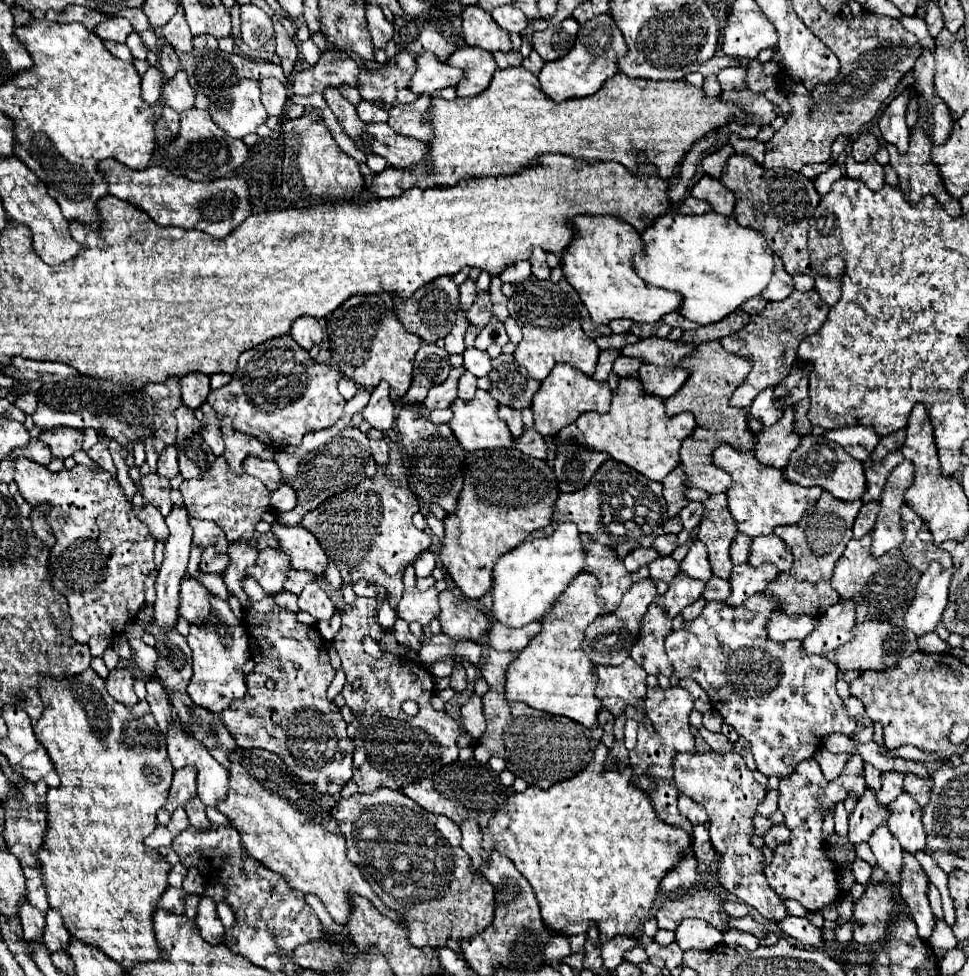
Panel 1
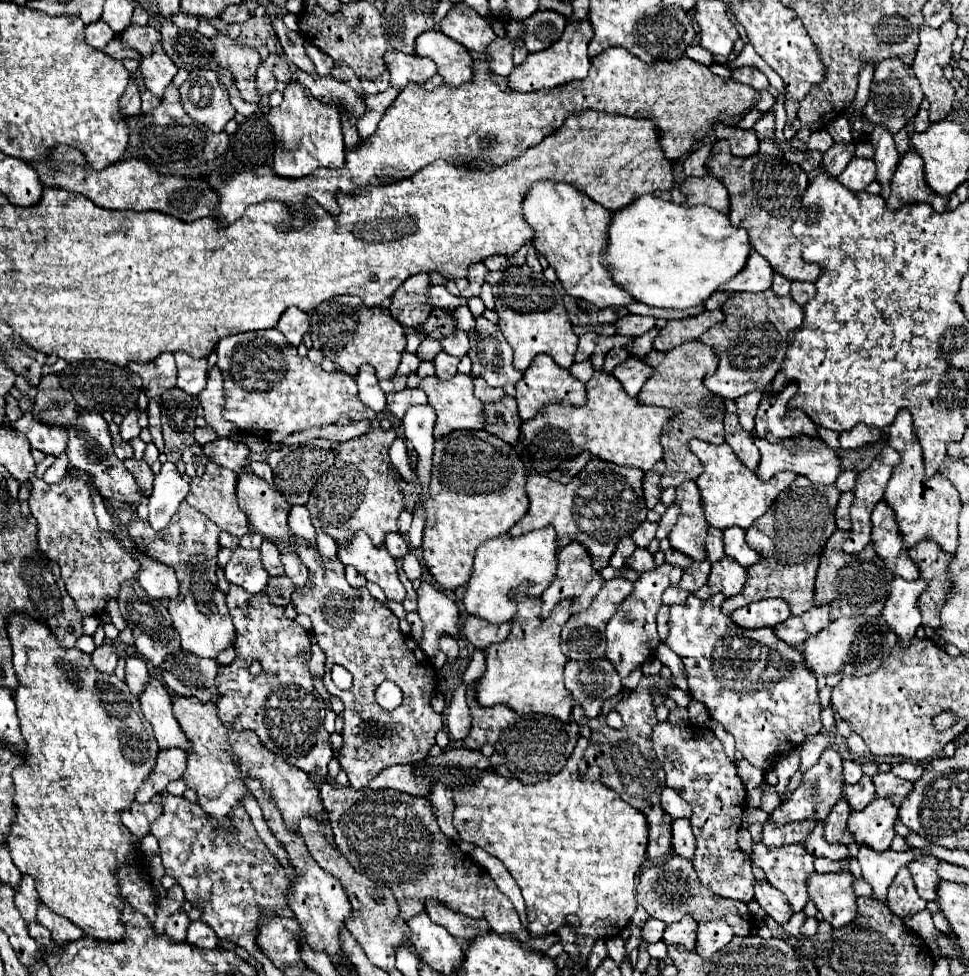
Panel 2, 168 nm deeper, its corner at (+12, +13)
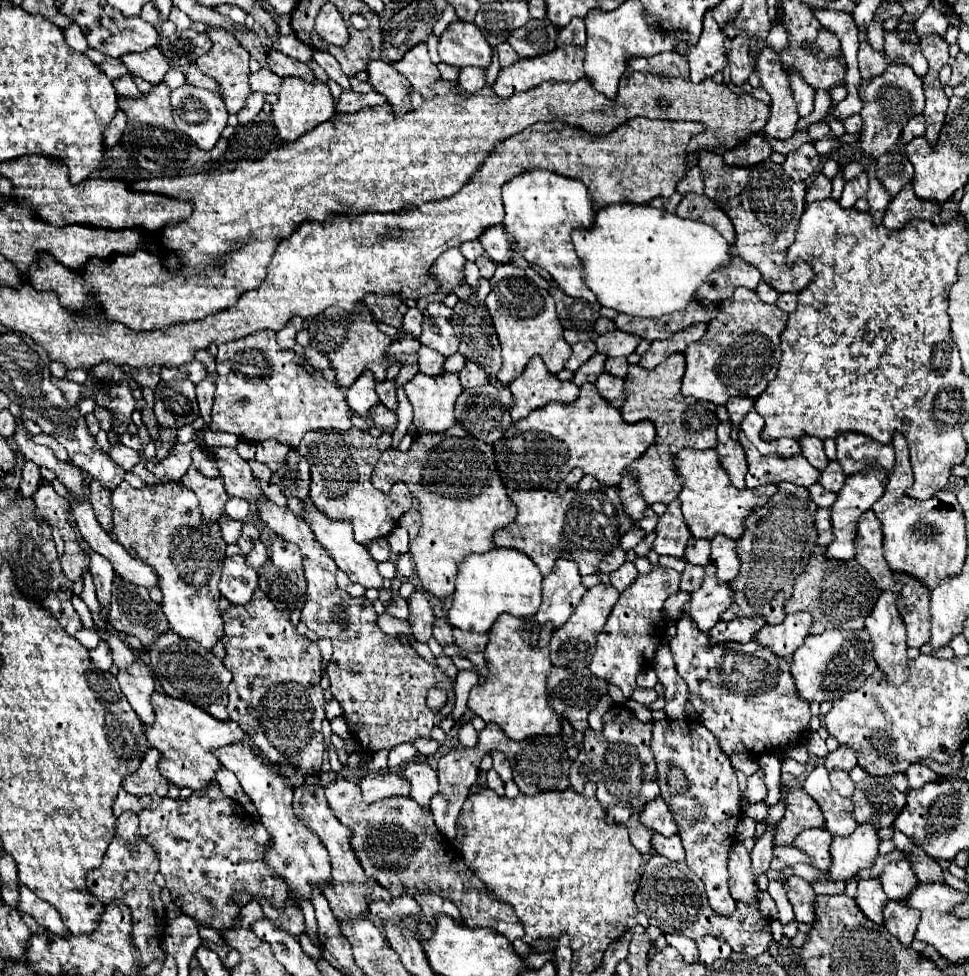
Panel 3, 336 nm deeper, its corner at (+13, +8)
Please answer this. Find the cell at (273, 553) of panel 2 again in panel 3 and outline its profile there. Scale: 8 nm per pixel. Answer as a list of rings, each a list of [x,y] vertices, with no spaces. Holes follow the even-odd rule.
[[[258,541],[258,543],[254,545],[254,549],[246,555],[246,563],[248,563],[252,569],[260,569],[260,567],[266,565],[266,561],[268,561],[268,549],[266,549],[266,545],[264,545],[262,541]]]

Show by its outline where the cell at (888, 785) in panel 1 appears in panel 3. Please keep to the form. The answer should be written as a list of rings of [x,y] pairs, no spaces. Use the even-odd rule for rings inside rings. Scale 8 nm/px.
[[[816,765],[804,783],[806,793],[820,805],[826,827],[832,835],[850,835],[858,823],[854,823],[854,803],[838,795],[829,781],[829,772],[824,765]]]

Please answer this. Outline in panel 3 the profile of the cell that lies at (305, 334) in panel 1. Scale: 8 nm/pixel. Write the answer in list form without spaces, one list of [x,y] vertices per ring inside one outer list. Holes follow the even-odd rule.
[[[292,317],[280,331],[276,331],[276,339],[278,345],[282,349],[294,349],[296,345],[296,333],[304,327],[304,319],[302,317]]]

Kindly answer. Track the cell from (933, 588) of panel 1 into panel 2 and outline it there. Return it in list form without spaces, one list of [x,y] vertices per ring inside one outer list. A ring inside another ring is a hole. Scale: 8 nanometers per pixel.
[[[895,578],[891,582],[891,594],[887,598],[887,604],[883,606],[881,618],[897,634],[903,648],[907,648],[911,644],[915,630],[921,624],[917,600],[919,600],[919,594],[925,590],[925,584],[927,582],[921,582],[921,578],[917,578],[913,582]]]

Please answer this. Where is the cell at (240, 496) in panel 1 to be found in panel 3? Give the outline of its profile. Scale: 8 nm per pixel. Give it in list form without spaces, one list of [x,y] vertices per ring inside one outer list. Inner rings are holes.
[[[190,467],[190,471],[184,475],[182,483],[194,491],[194,495],[200,501],[200,511],[202,517],[208,519],[210,523],[218,523],[220,517],[224,515],[224,505],[230,499],[226,495],[226,487],[222,483],[222,477],[204,477],[200,475],[194,467]]]

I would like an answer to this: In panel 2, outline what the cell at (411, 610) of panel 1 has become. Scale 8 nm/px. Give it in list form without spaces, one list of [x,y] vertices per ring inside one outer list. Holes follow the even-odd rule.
[[[357,532],[351,542],[337,542],[337,556],[343,564],[349,564],[363,574],[369,582],[375,582],[389,600],[405,600],[405,588],[397,578],[395,558],[387,554],[385,546],[375,548],[367,534]]]

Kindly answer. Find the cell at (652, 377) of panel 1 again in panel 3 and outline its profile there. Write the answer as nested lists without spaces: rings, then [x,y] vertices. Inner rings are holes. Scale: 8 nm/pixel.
[[[602,373],[596,381],[596,387],[600,391],[600,395],[604,399],[608,399],[614,407],[622,407],[624,399],[626,399],[626,391],[624,391],[624,379],[618,379],[614,375],[608,375],[608,373]]]

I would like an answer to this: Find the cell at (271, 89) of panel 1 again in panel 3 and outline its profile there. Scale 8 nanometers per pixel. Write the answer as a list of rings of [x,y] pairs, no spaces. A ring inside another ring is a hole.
[[[208,27],[206,29],[208,33],[208,39],[212,41],[212,47],[208,53],[204,53],[202,57],[198,57],[198,67],[204,75],[210,75],[214,77],[218,83],[220,83],[220,97],[224,99],[226,103],[226,109],[228,113],[236,115],[244,103],[246,103],[246,97],[250,95],[250,83],[248,83],[248,77],[250,77],[250,69],[248,69],[248,51],[234,39],[232,33],[220,29],[220,27]]]

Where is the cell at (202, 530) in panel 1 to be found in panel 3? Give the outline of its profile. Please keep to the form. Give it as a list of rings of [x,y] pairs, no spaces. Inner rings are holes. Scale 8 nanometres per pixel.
[[[126,481],[112,491],[112,521],[114,535],[122,547],[158,571],[164,595],[160,605],[170,621],[170,629],[212,651],[222,641],[224,631],[224,619],[218,609],[218,581],[226,559],[226,543],[218,523],[202,519],[196,495],[182,483],[170,483],[166,487],[146,485],[138,491]]]

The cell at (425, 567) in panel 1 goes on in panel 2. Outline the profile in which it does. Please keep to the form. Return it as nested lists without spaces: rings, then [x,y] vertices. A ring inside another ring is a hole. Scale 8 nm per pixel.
[[[397,532],[385,536],[385,548],[393,558],[403,558],[409,552],[409,546],[407,546],[405,538],[401,534],[397,534]]]

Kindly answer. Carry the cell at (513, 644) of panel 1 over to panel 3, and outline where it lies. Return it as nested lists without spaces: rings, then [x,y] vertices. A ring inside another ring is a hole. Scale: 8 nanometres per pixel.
[[[454,629],[454,641],[464,651],[484,651],[484,647],[488,643],[488,635],[486,633],[472,633],[472,631]]]

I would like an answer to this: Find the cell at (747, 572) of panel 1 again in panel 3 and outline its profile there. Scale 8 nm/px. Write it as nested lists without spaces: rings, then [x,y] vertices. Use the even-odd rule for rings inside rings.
[[[714,563],[706,565],[706,575],[698,591],[692,593],[690,601],[684,605],[684,613],[688,613],[698,629],[710,631],[718,621],[720,615],[730,607],[734,599],[734,591],[730,591],[730,583],[722,583],[716,579]]]

